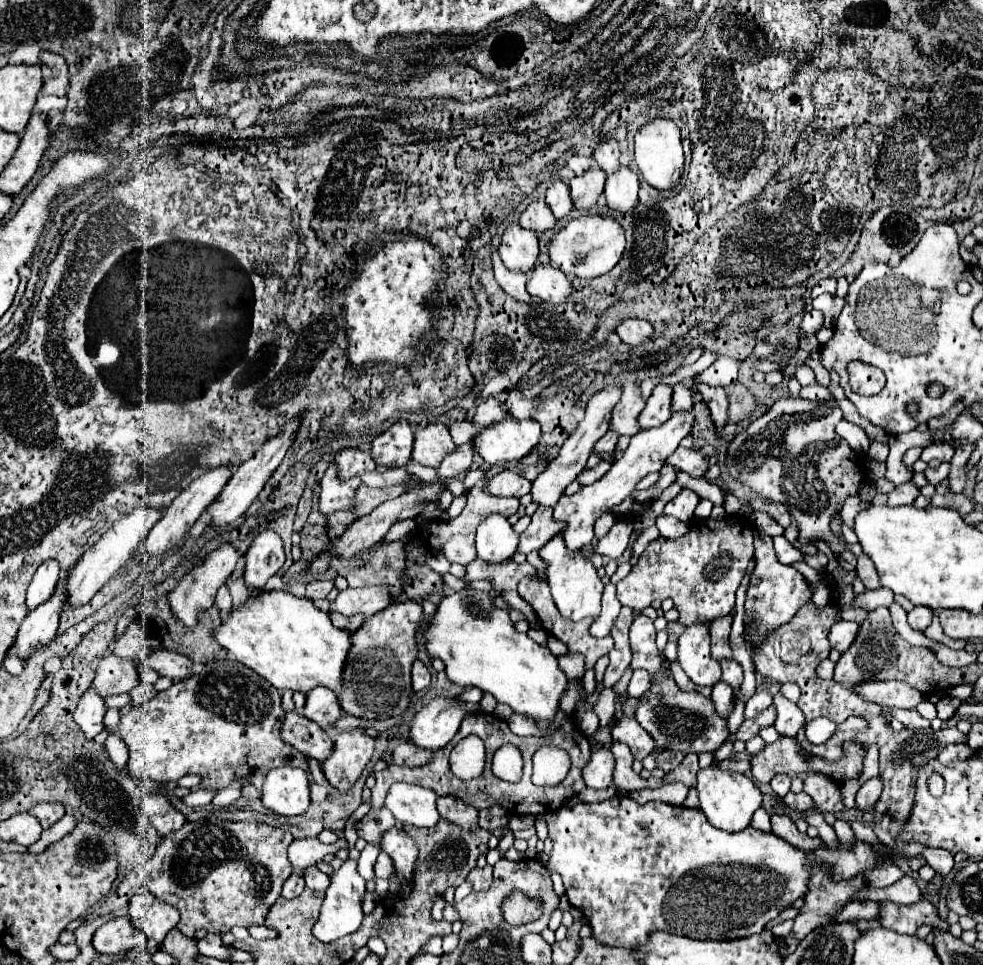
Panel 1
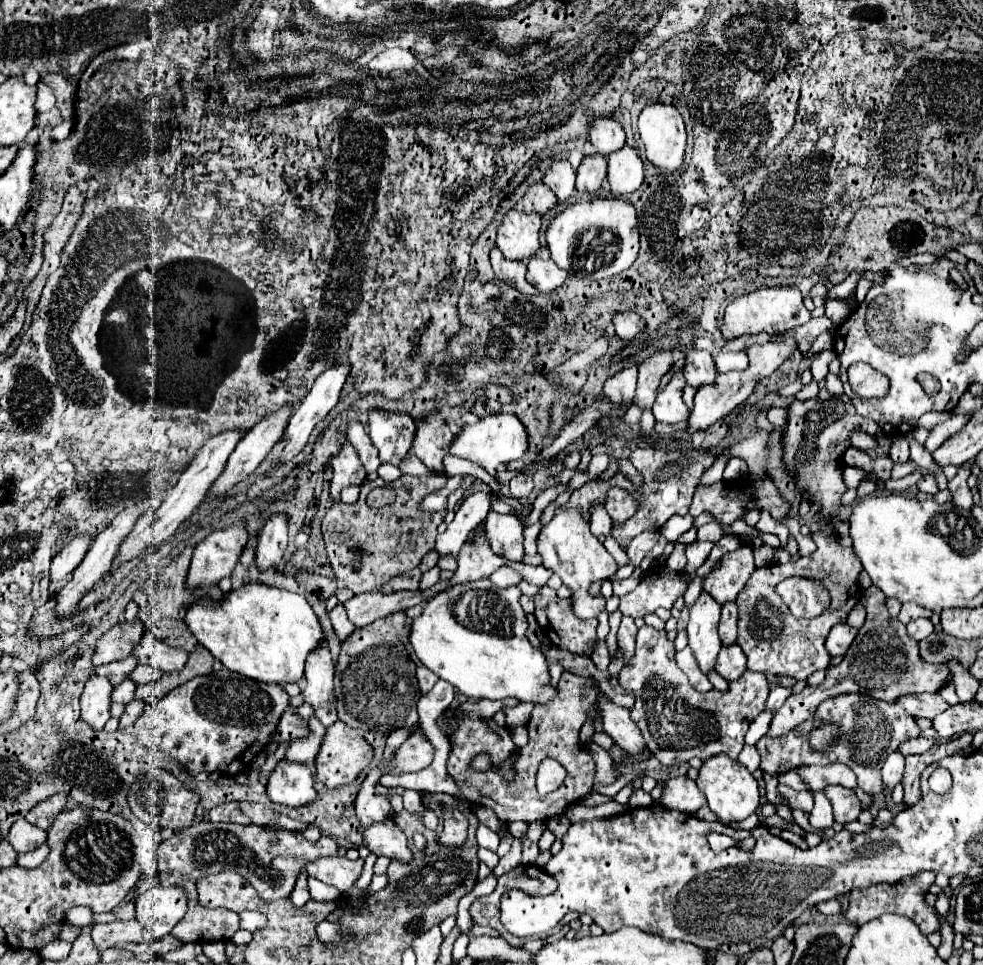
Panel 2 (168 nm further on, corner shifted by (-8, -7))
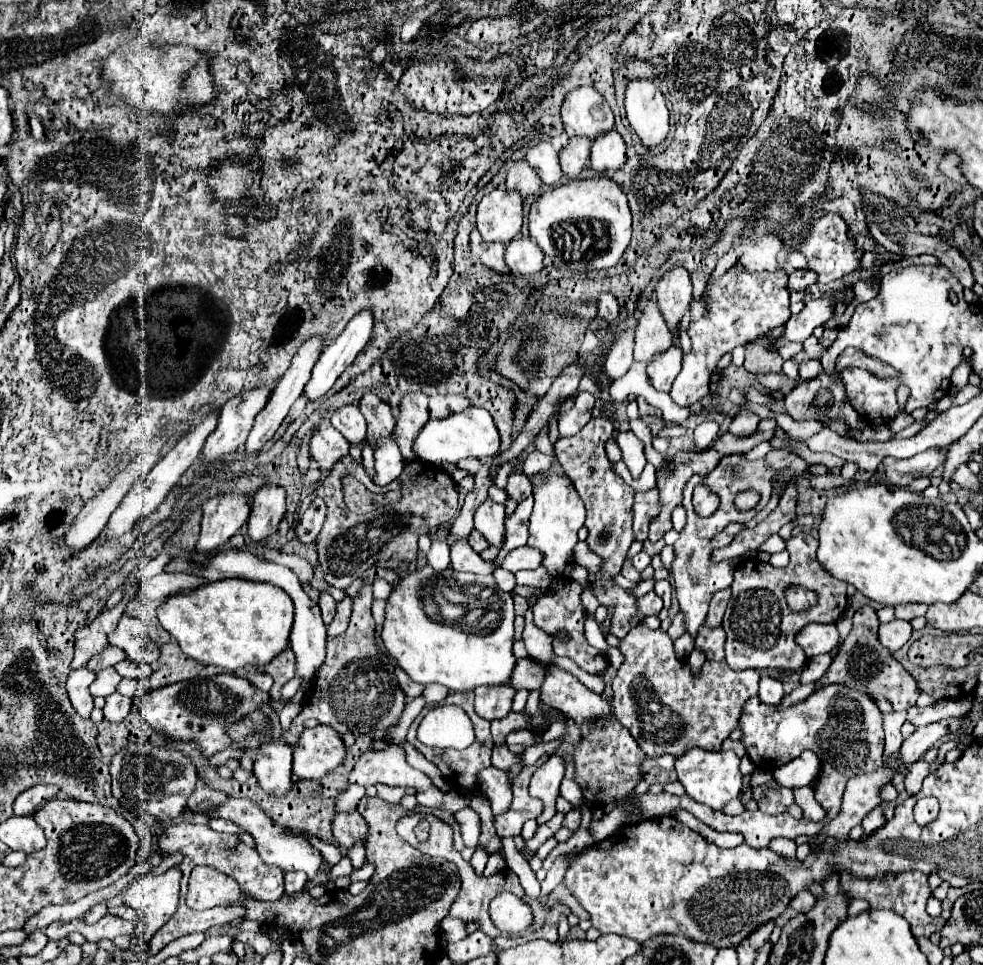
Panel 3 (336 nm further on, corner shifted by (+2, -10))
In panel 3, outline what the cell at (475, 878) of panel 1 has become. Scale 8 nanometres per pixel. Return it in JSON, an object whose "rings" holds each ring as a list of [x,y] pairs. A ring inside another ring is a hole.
{"rings":[[[496,853],[496,855],[492,855],[490,859],[488,859],[488,863],[486,863],[486,869],[484,869],[484,877],[492,877],[494,873],[498,873],[498,871],[504,871],[506,869],[506,859],[504,859],[504,853]]]}

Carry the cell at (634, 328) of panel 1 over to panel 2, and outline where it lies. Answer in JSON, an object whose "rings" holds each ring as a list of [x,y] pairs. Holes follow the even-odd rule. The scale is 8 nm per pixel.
{"rings":[[[620,312],[614,314],[612,318],[614,326],[616,326],[616,334],[624,340],[624,342],[632,342],[640,332],[642,332],[642,320],[636,312]]]}

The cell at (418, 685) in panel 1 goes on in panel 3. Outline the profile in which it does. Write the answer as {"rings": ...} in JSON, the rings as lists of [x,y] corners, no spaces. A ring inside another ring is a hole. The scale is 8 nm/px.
{"rings":[[[396,667],[396,669],[394,669],[394,675],[396,675],[396,679],[398,679],[398,683],[400,683],[400,687],[402,687],[402,691],[406,693],[406,697],[408,697],[408,699],[414,699],[414,697],[422,695],[424,685],[414,683],[414,681],[408,677],[408,673],[404,673],[404,669]]]}

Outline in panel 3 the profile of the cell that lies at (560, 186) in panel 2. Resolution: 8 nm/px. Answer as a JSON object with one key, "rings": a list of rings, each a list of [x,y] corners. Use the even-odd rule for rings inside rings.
{"rings":[[[540,141],[538,145],[530,147],[526,153],[526,161],[528,165],[532,165],[532,169],[536,169],[538,177],[548,187],[556,187],[564,177],[560,163],[558,163],[558,153],[546,141]]]}

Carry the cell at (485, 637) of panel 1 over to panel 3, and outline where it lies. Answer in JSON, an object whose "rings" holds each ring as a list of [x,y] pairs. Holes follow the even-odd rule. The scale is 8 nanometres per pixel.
{"rings":[[[426,565],[422,571],[414,571],[402,577],[400,585],[396,585],[388,597],[386,605],[386,621],[382,629],[382,641],[388,653],[398,661],[398,665],[416,681],[416,683],[440,683],[450,691],[474,691],[478,687],[500,687],[510,683],[512,669],[516,665],[516,657],[512,653],[514,643],[514,597],[498,589],[492,575],[474,575],[474,573],[458,573],[446,569],[446,573],[434,575],[434,571]],[[444,605],[462,605],[466,611],[462,617],[448,617]]]}

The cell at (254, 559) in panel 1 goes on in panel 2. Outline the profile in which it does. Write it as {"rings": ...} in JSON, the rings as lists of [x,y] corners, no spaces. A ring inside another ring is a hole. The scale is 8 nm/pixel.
{"rings":[[[282,512],[272,514],[258,534],[258,548],[256,548],[258,570],[264,572],[272,566],[278,566],[284,558],[286,544],[288,544],[288,516]]]}

